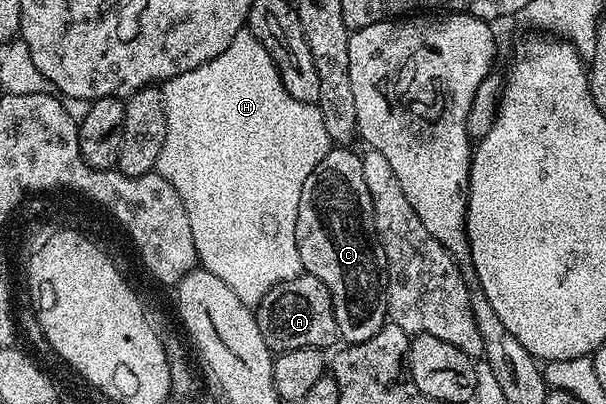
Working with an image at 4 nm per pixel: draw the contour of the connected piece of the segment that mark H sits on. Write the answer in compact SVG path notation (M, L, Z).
M243 29L232 37L232 45L220 53L220 57L212 57L204 65L192 69L188 73L180 73L176 77L165 80L161 84L162 100L166 110L166 132L164 133L164 149L160 149L160 157L156 168L157 174L165 177L176 189L180 201L186 210L188 225L192 229L192 241L196 245L198 263L208 273L216 273L240 301L248 305L256 305L276 285L280 285L289 279L295 279L303 274L300 253L296 249L296 217L300 209L300 193L304 189L304 181L308 181L308 173L324 161L326 154L332 150L332 144L328 137L328 129L324 129L324 117L320 113L317 103L305 103L296 101L288 89L284 89L278 67L272 61L268 49L256 41L254 34L249 29Z

